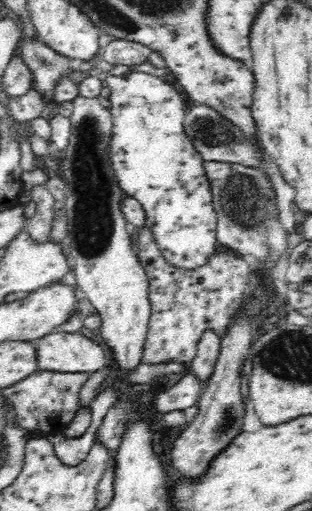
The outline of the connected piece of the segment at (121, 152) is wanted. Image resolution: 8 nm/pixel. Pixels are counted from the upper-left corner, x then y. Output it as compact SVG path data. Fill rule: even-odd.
M124 64L115 65L113 69L110 69L110 71L106 73L104 85L110 87L111 91L109 100L112 104L111 111L115 121L114 127L112 127L114 137L112 137L112 157L110 157L110 161L112 166L114 166L114 170L116 170L116 178L120 180L120 186L122 186L122 189L124 189L124 192L126 192L128 196L136 198L138 202L144 206L144 210L146 210L146 227L152 229L152 232L155 233L156 242L158 242L164 257L174 265L184 266L184 268L197 268L205 261L208 261L208 258L212 257L212 253L216 253L218 249L216 233L217 214L213 206L214 197L211 194L211 185L203 168L203 159L201 158L200 152L185 134L183 121L187 111L180 93L174 89L172 84L160 79L160 77L156 77L156 75L152 75L152 73L146 73L146 71L134 71L134 69L130 69L130 66Z

